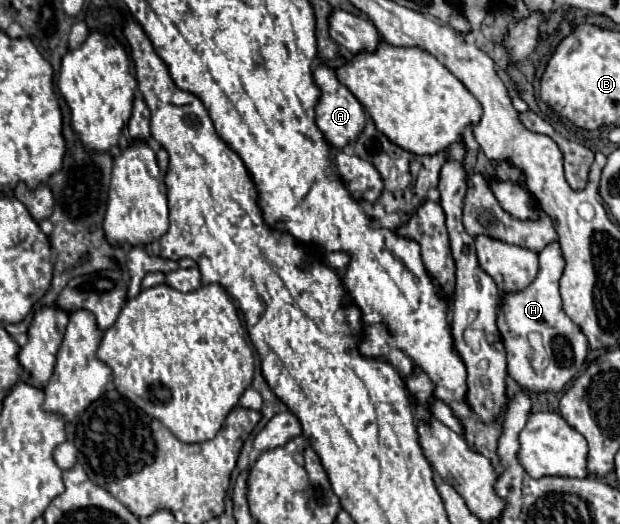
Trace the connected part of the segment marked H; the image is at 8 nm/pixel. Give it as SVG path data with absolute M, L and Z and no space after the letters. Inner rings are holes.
M558 242L548 244L540 254L540 268L536 280L524 288L522 292L514 292L506 296L506 304L498 312L498 328L502 332L502 340L508 356L508 372L512 380L516 380L526 392L560 392L564 386L580 372L588 344L586 336L578 330L578 326L562 312L562 300L558 292L558 282L564 272L564 256ZM538 332L544 340L544 350L548 354L544 366L534 366L534 348L528 342L528 334Z

